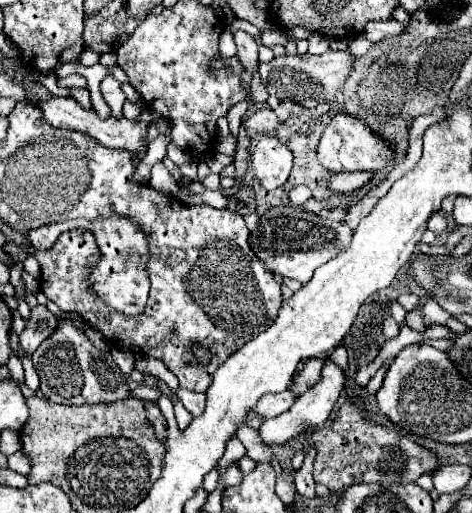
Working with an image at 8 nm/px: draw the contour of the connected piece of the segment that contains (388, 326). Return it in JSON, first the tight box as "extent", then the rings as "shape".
{"extent":[382,315,400,339],"shape":[[[386,315],[386,319],[382,321],[382,333],[384,333],[384,337],[392,339],[392,337],[398,335],[398,331],[400,331],[400,325],[394,321],[392,315]]]}

